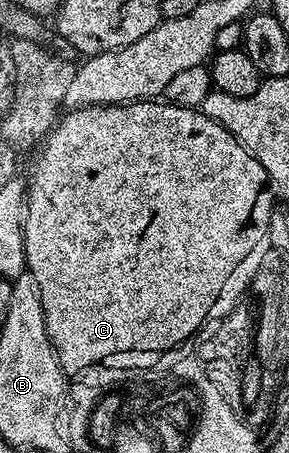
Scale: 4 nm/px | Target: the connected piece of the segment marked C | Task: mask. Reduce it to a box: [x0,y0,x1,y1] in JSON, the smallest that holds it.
[23,101,273,373]

